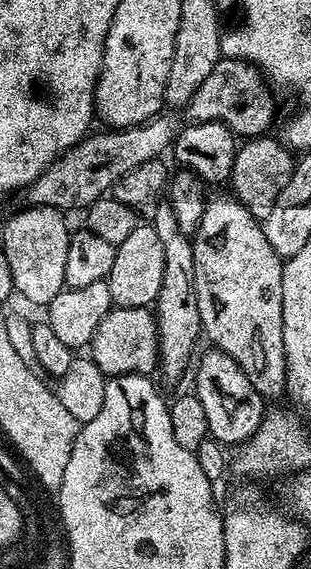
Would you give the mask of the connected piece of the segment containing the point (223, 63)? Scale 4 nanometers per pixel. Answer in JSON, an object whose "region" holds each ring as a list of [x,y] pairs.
{"region":[[[223,56],[200,83],[196,95],[191,99],[188,106],[189,120],[194,123],[219,121],[242,139],[261,137],[274,121],[274,97],[269,88],[271,86],[258,66],[240,61],[237,57]]]}

